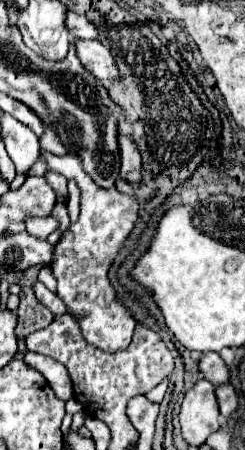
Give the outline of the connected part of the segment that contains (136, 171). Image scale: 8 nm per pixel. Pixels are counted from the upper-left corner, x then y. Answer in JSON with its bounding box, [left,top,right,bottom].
[118,134,142,184]

